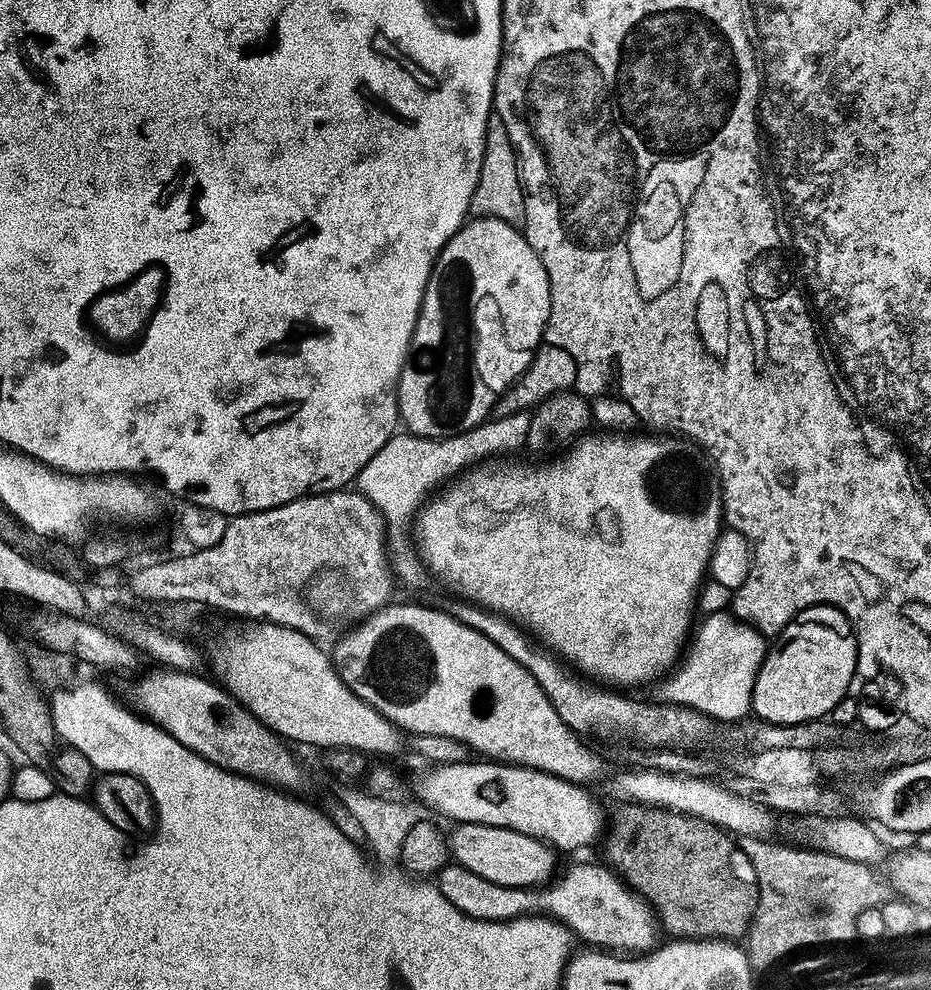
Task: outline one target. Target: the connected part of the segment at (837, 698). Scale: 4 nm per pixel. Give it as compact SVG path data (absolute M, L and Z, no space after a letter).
M815 604L804 612L798 613L793 623L786 625L780 635L771 641L764 661L754 678L752 712L760 715L765 725L789 725L808 723L831 717L834 706L849 695L852 679L857 679L856 632L848 621L848 616L829 604Z

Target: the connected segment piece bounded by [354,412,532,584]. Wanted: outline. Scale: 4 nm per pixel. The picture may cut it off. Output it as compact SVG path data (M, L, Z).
M531 412L506 414L483 421L474 430L466 430L457 436L447 436L441 440L416 436L407 430L397 431L362 466L354 484L367 500L372 503L386 525L386 540L390 545L390 560L393 565L404 571L404 576L412 584L420 584L426 577L426 569L414 551L410 539L410 529L414 517L422 505L439 489L449 483L461 472L473 467L477 462L488 462L500 458L503 452L512 452L515 448L525 447L530 430Z

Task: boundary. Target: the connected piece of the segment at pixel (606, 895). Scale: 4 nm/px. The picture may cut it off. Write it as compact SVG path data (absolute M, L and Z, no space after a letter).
M449 862L435 877L434 883L440 889L442 898L450 902L450 906L458 906L462 914L479 920L513 920L519 916L551 916L554 920L571 929L573 935L586 940L587 945L597 946L602 950L619 950L624 954L644 954L657 947L656 935L661 935L662 929L658 923L655 908L647 904L634 889L629 888L623 876L612 871L607 863L572 864L564 873L561 871L547 886L535 888L507 888L494 882L486 882L486 878L478 878L461 864Z

